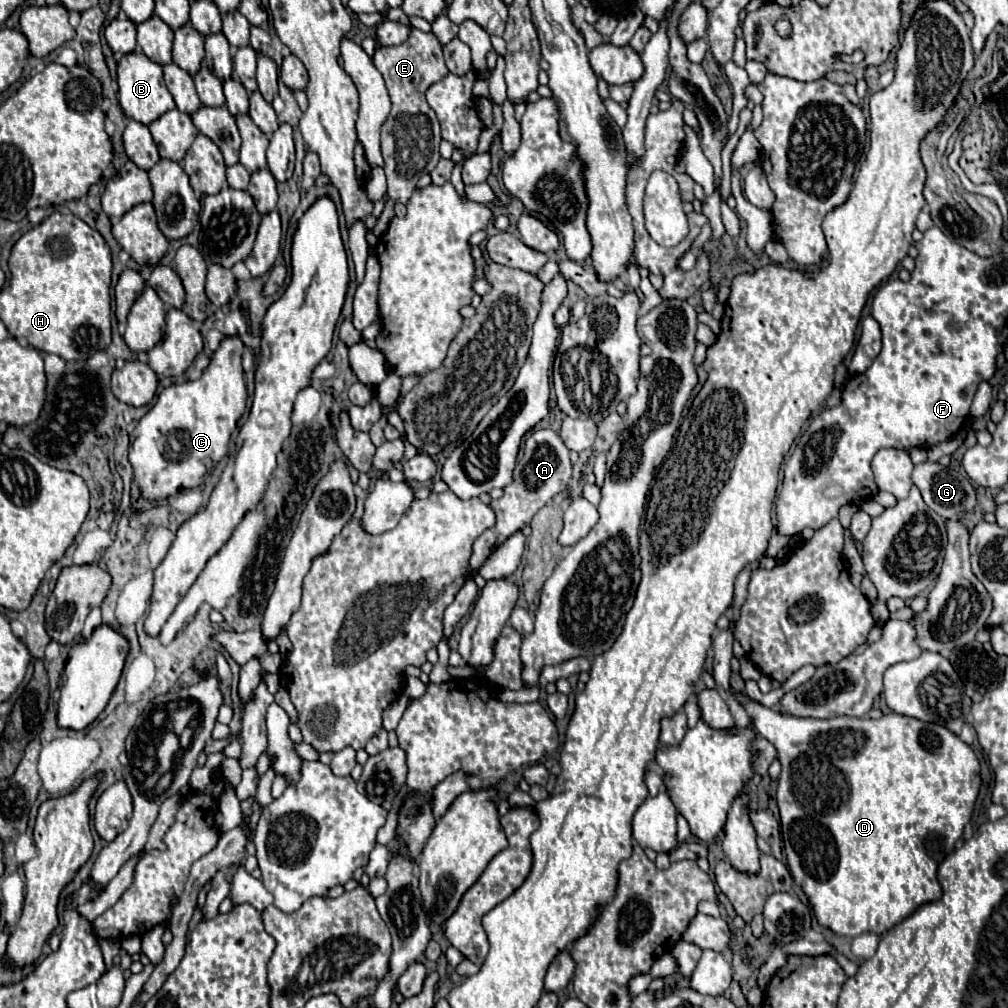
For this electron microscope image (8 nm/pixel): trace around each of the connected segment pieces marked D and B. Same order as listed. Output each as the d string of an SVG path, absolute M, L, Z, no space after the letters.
M736 692L734 698L746 708L746 714L752 720L752 726L756 728L756 732L774 744L778 758L782 762L782 774L780 774L780 782L778 782L776 802L778 802L778 810L780 810L780 826L782 826L782 840L784 840L784 850L786 850L786 858L788 858L788 868L790 868L794 882L808 896L808 902L810 902L820 926L832 930L834 934L848 936L848 938L856 938L866 932L884 934L886 930L890 930L896 924L900 924L902 920L906 920L922 904L936 902L942 896L942 888L936 878L938 864L948 854L952 854L952 850L962 840L964 826L970 820L972 806L974 806L978 790L980 790L980 764L968 744L964 744L956 734L952 734L944 726L920 722L916 718L900 716L894 712L888 716L882 716L880 720L862 720L862 718L852 718L852 716L834 716L834 718L818 720L818 718L798 718L792 714L780 714L780 712L766 708L760 702L748 698L744 692Z
M132 52L126 54L118 62L118 102L124 110L124 114L136 122L142 122L144 126L150 126L154 120L158 120L168 110L174 110L174 98L168 92L164 78L162 78L162 66L156 66L148 56Z

